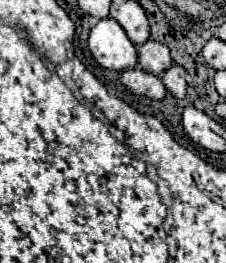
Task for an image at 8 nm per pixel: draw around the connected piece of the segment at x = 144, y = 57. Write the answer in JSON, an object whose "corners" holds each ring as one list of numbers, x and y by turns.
{"corners":[[148,40,138,46,138,64,148,74,162,74,164,70,168,70,168,66,172,66,170,50,160,42]]}

